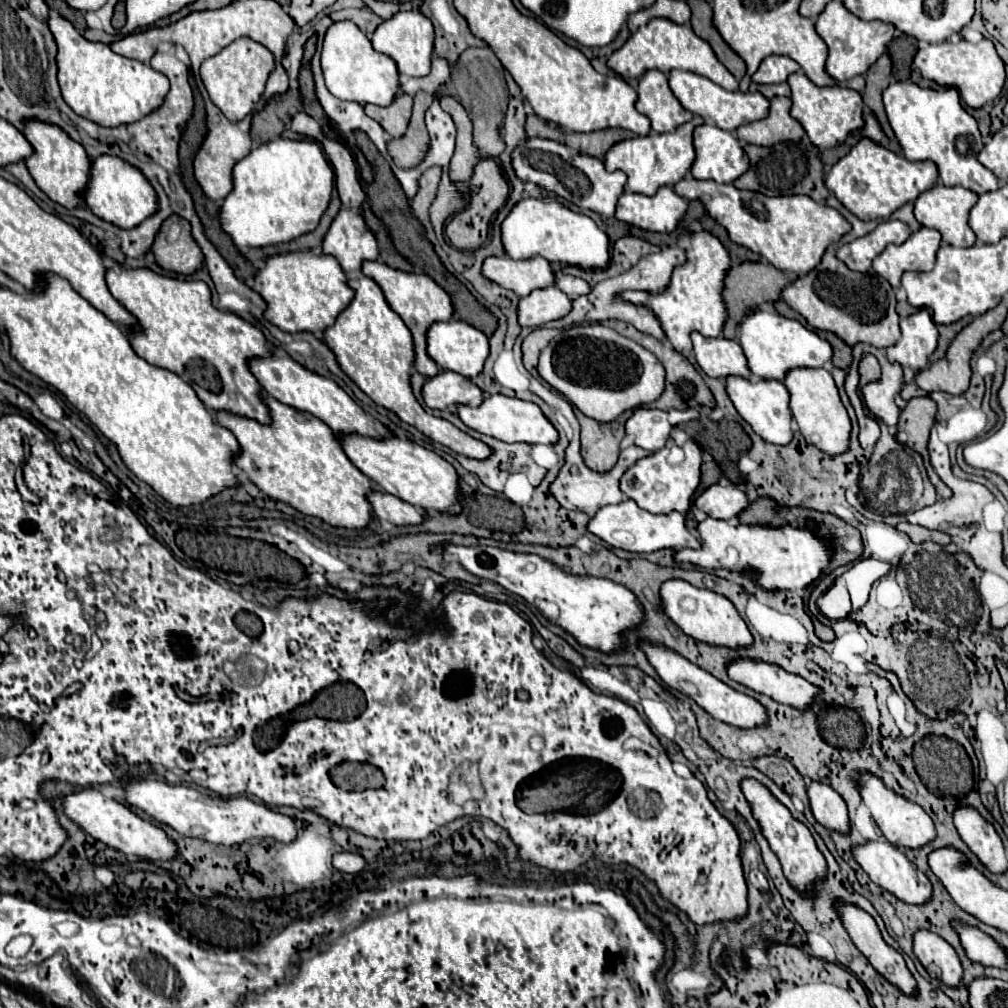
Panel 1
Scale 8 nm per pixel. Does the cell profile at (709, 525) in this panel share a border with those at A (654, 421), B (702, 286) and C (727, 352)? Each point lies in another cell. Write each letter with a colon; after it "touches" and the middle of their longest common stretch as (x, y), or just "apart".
A: apart
B: apart
C: apart

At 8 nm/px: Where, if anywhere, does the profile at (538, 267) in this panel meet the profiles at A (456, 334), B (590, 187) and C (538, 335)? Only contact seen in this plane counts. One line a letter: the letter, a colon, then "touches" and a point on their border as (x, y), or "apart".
A: apart
B: apart
C: apart

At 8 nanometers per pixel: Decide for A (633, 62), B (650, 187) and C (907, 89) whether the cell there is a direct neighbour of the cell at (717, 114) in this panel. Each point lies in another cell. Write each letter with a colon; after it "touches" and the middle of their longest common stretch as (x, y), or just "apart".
A: touches (703, 76)
B: touches (700, 116)
C: apart

